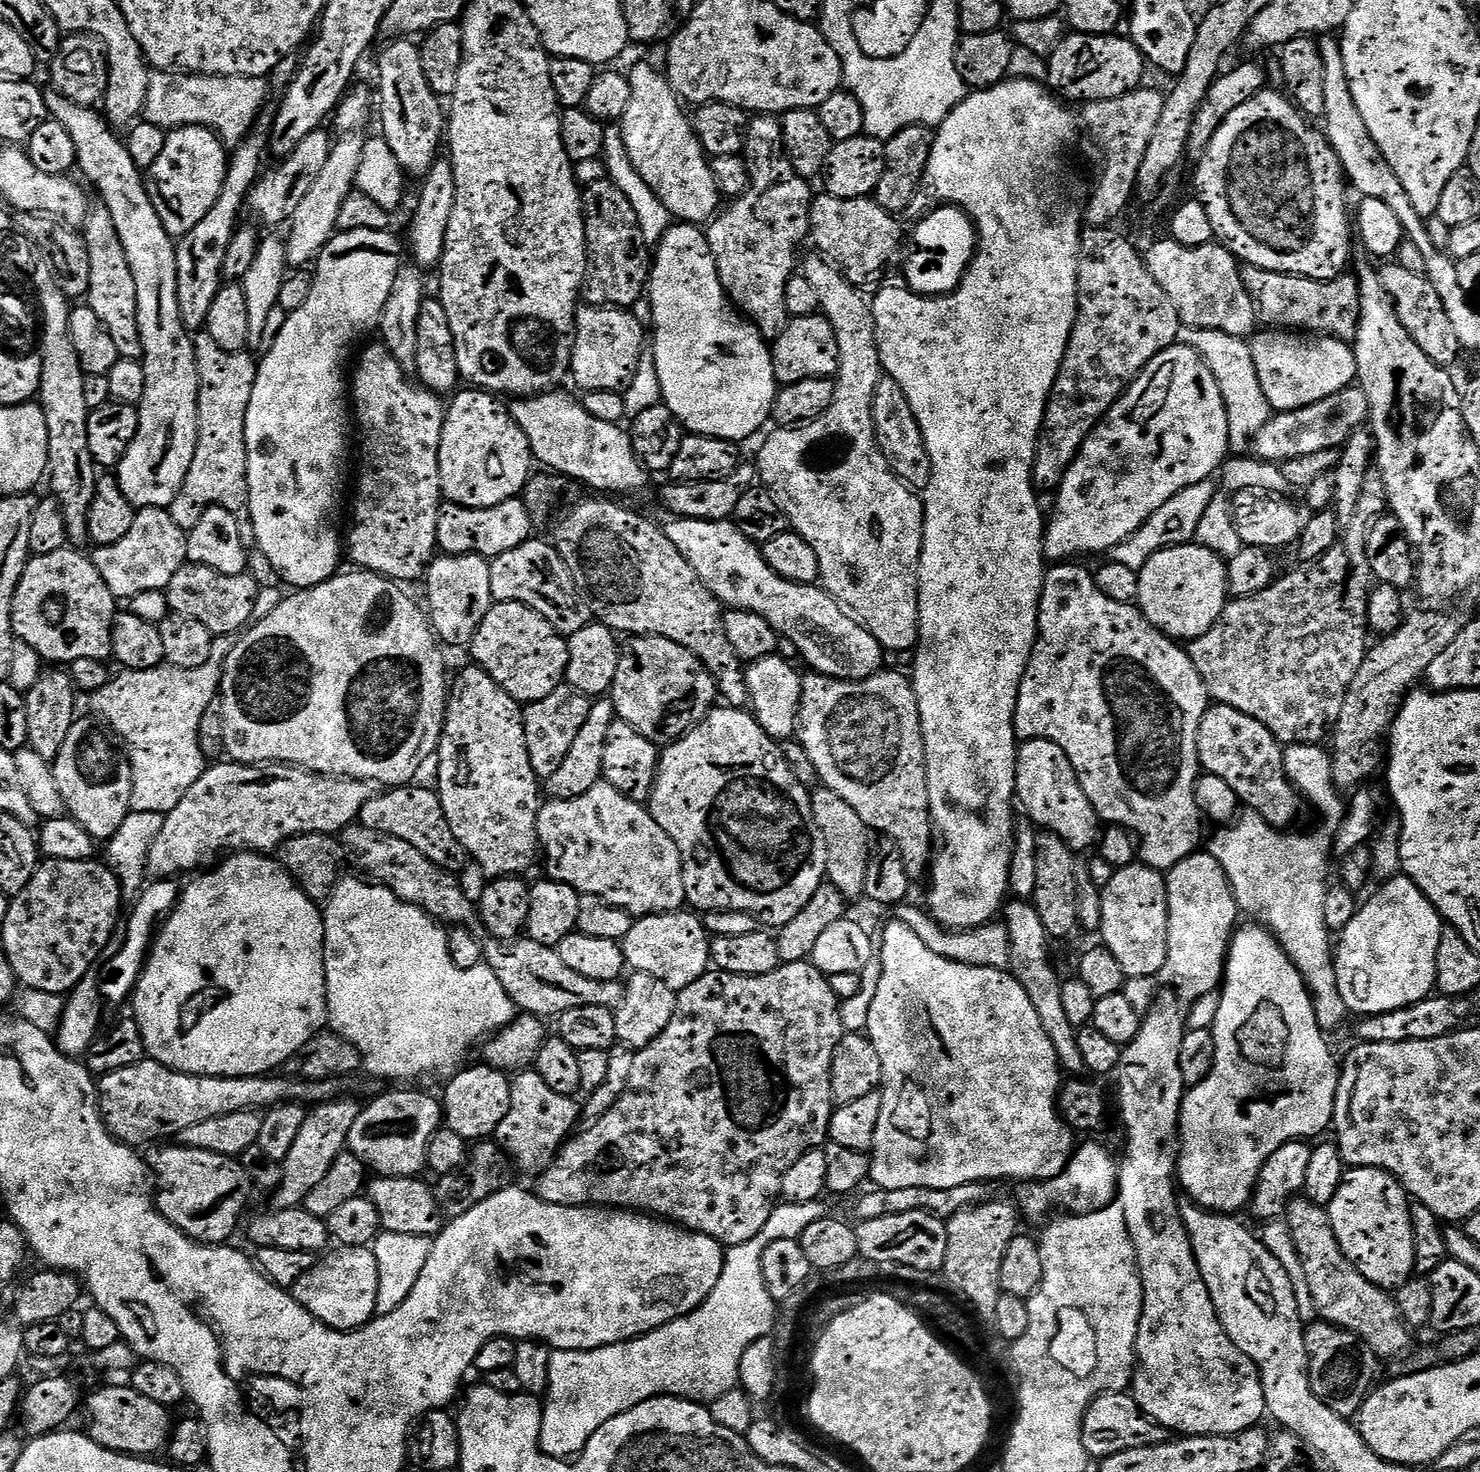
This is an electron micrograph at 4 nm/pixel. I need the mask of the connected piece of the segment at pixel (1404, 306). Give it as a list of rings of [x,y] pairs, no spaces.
[[[1388,262],[1382,268],[1382,279],[1386,290],[1392,296],[1396,304],[1396,312],[1400,316],[1402,326],[1418,342],[1418,346],[1423,350],[1434,363],[1441,366],[1452,366],[1452,363],[1462,355],[1457,333],[1453,323],[1450,322],[1449,315],[1442,304],[1442,299],[1438,296],[1434,286],[1428,281],[1426,275],[1414,270],[1406,270],[1397,262]]]

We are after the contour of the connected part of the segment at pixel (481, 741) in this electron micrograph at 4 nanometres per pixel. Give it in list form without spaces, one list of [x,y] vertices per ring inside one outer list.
[[[479,666],[464,668],[451,681],[448,702],[444,713],[444,732],[436,764],[436,780],[440,783],[438,795],[446,822],[454,830],[454,838],[462,842],[469,857],[480,863],[488,878],[524,874],[538,860],[536,827],[542,807],[542,784],[530,766],[530,754],[526,754],[524,714],[519,700],[515,700],[486,670]]]

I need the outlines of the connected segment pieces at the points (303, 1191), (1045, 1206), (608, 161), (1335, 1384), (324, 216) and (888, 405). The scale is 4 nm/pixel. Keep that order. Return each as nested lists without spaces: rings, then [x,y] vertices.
[[[348,1099],[327,1100],[309,1111],[306,1122],[302,1122],[302,1130],[298,1130],[298,1138],[294,1138],[294,1146],[290,1146],[290,1154],[286,1154],[282,1162],[280,1184],[274,1190],[277,1209],[301,1207],[306,1194],[310,1194],[310,1190],[322,1182],[326,1170],[330,1170],[334,1164],[334,1158],[347,1149],[348,1135],[350,1130],[354,1130],[354,1122],[358,1122],[361,1110],[359,1103]]]
[[[1084,1144],[1073,1151],[1062,1174],[1049,1180],[1029,1180],[1021,1183],[1017,1187],[1020,1189],[1016,1192],[1014,1203],[1023,1219],[1025,1216],[1028,1220],[1044,1222],[1057,1210],[1068,1214],[1102,1210],[1117,1199],[1119,1186],[1120,1166],[1117,1157],[1112,1157],[1111,1150],[1100,1144]]]
[[[605,127],[602,158],[580,162],[573,165],[573,168],[577,183],[582,186],[609,179],[614,186],[618,186],[618,190],[622,190],[622,194],[626,194],[630,206],[634,206],[634,214],[638,214],[638,226],[642,230],[642,238],[649,246],[660,244],[664,235],[672,229],[674,218],[670,214],[670,210],[666,210],[666,206],[658,198],[658,194],[654,190],[650,190],[650,186],[646,186],[646,182],[642,182],[642,174],[638,174],[638,170],[634,170],[634,162],[630,162],[630,150],[626,150],[626,142],[622,138],[620,127]]]
[[[1323,1322],[1309,1323],[1304,1329],[1304,1341],[1308,1355],[1308,1381],[1314,1394],[1338,1415],[1355,1417],[1377,1383],[1378,1357],[1374,1350],[1366,1347],[1352,1332]]]
[[[360,132],[343,133],[340,140],[338,138],[333,143],[330,157],[327,158],[325,166],[322,166],[317,181],[292,215],[288,226],[290,234],[284,244],[284,260],[287,260],[293,269],[298,270],[313,263],[335,236],[339,211],[357,183],[363,148],[367,144],[367,139],[363,136]]]
[[[886,374],[881,375],[878,390],[874,390],[872,417],[880,453],[891,466],[892,473],[913,490],[927,488],[932,477],[932,463],[926,442],[922,438],[922,430],[918,426],[918,418],[914,418],[914,410],[910,410],[910,402],[906,402],[902,386],[898,386],[898,382],[894,382],[894,378]]]

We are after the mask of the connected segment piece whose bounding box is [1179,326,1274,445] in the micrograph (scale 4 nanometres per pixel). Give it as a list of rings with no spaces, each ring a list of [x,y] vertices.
[[[1187,326],[1180,329],[1179,343],[1190,346],[1208,363],[1218,382],[1218,390],[1222,390],[1222,402],[1229,426],[1229,441],[1233,445],[1247,445],[1274,415],[1274,409],[1266,402],[1266,394],[1262,394],[1262,382],[1258,382],[1258,370],[1254,370],[1251,343],[1247,339],[1218,330]]]

